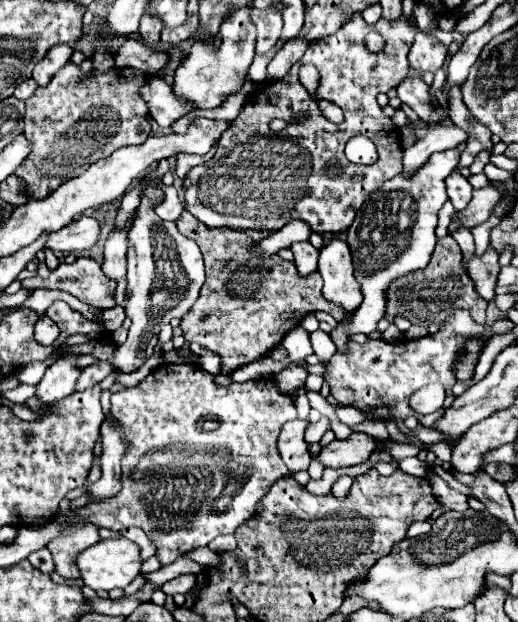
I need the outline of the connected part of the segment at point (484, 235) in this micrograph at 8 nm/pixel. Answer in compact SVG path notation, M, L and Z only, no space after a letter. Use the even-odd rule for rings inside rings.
M492 209L488 221L484 221L484 223L480 223L480 225L476 225L476 227L472 229L472 235L474 235L474 241L476 241L476 255L478 255L478 257L488 249L488 245L490 245L490 231L492 231L498 223L500 223L500 217L496 215L496 209Z

